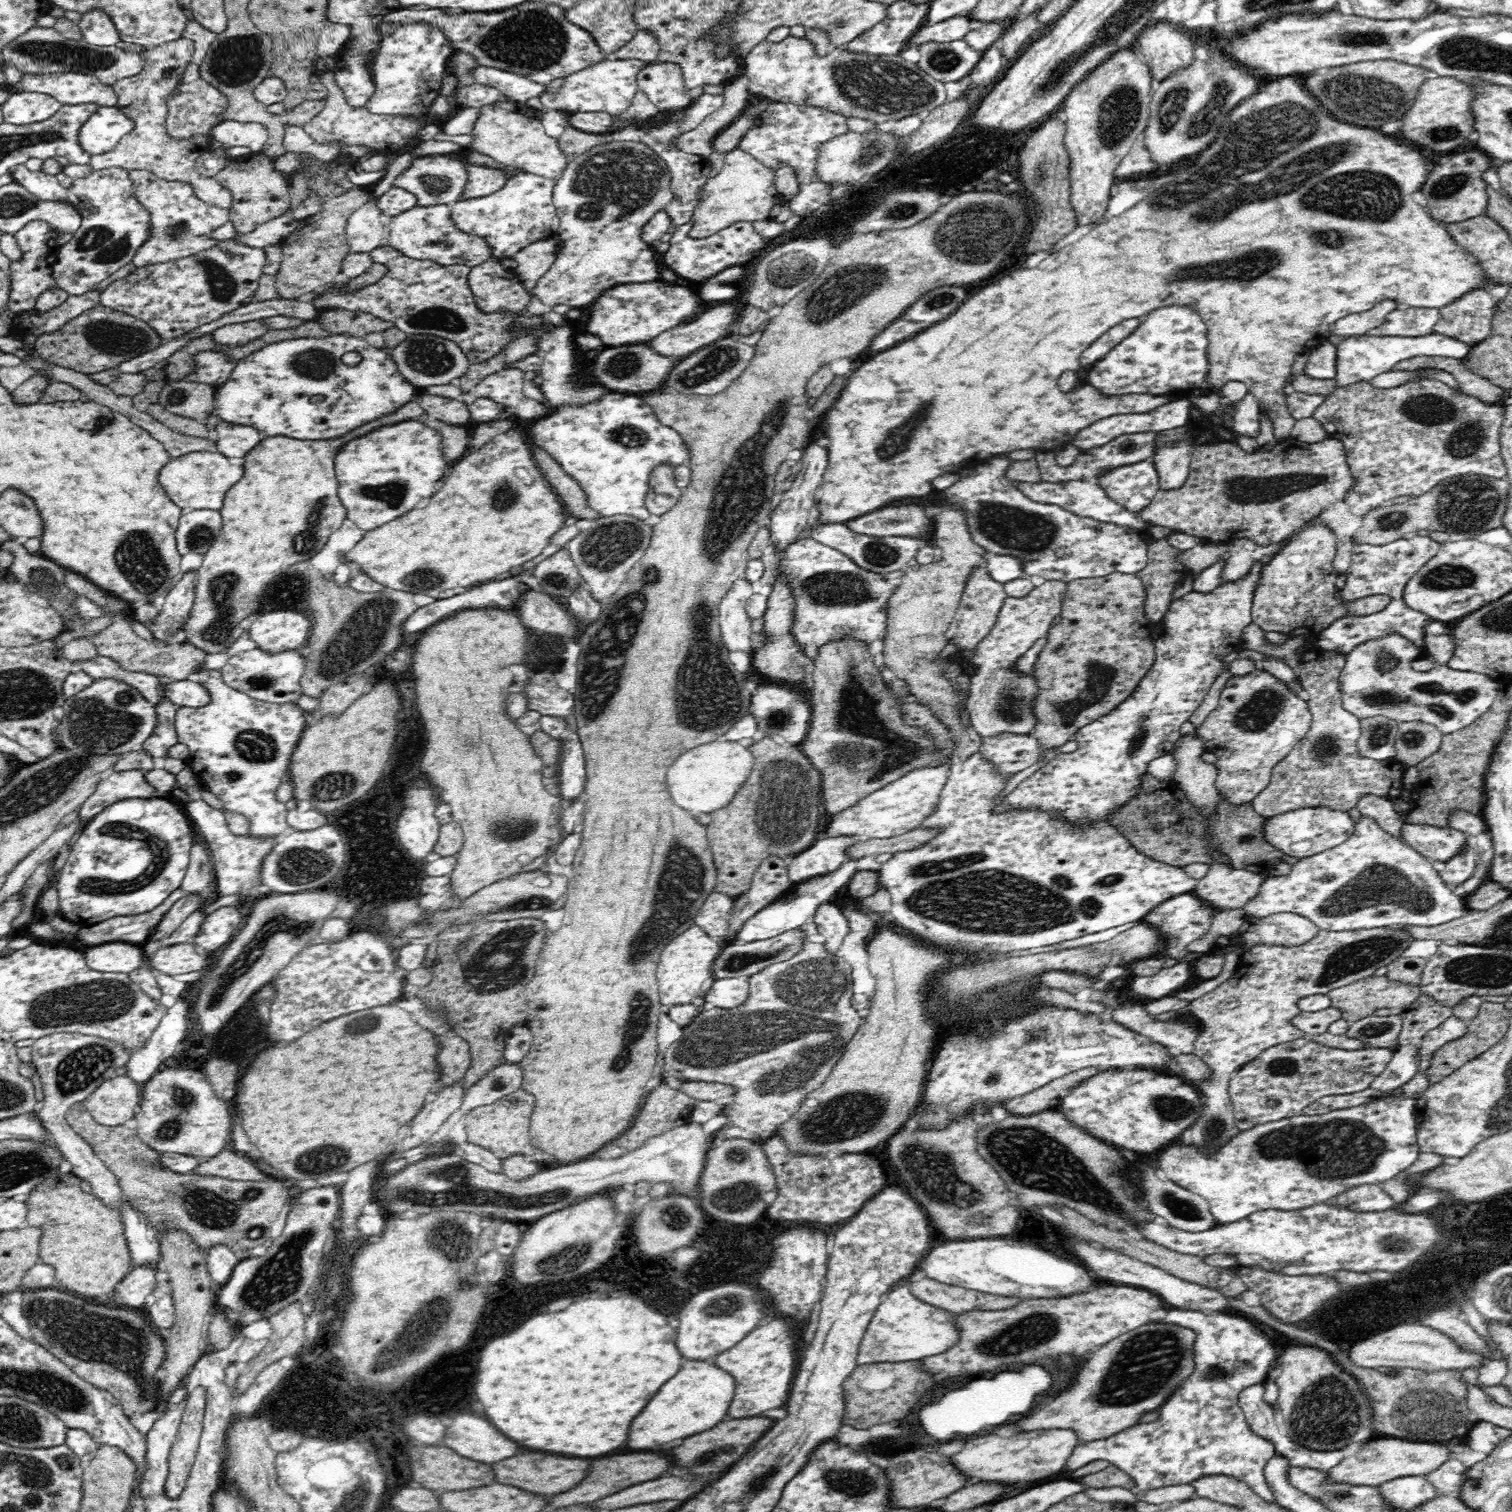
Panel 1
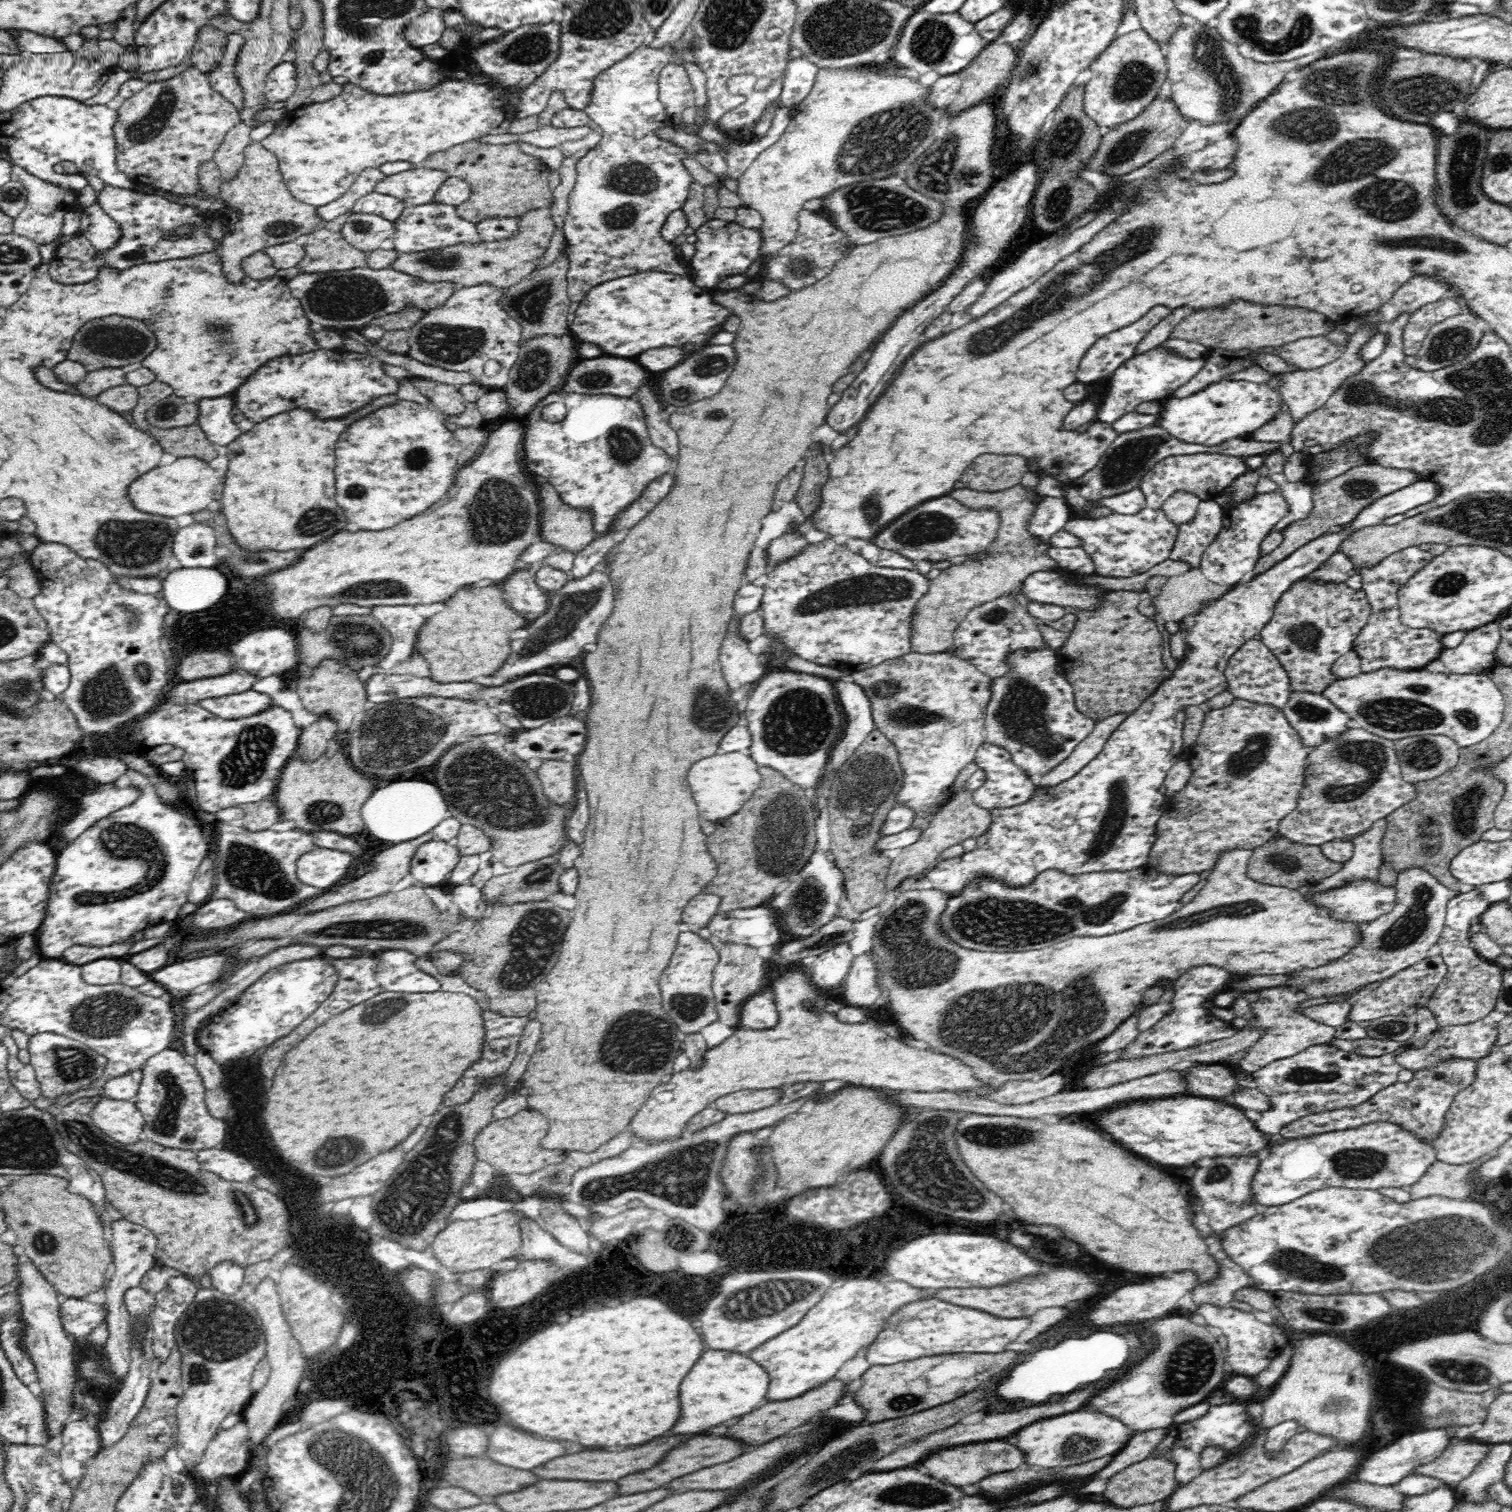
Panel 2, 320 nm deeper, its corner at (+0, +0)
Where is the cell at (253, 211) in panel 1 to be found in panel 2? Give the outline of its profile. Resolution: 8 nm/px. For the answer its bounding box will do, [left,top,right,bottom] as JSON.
[218,141,325,282]

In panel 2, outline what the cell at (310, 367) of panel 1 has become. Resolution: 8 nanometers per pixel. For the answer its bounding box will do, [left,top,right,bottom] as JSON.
[234,349,398,424]

